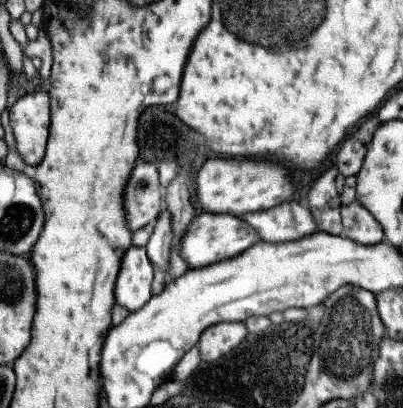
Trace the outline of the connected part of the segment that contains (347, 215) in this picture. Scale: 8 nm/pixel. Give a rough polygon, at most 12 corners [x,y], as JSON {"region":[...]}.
{"region":[[356,200],[340,205],[342,235],[362,245],[383,231]]}

